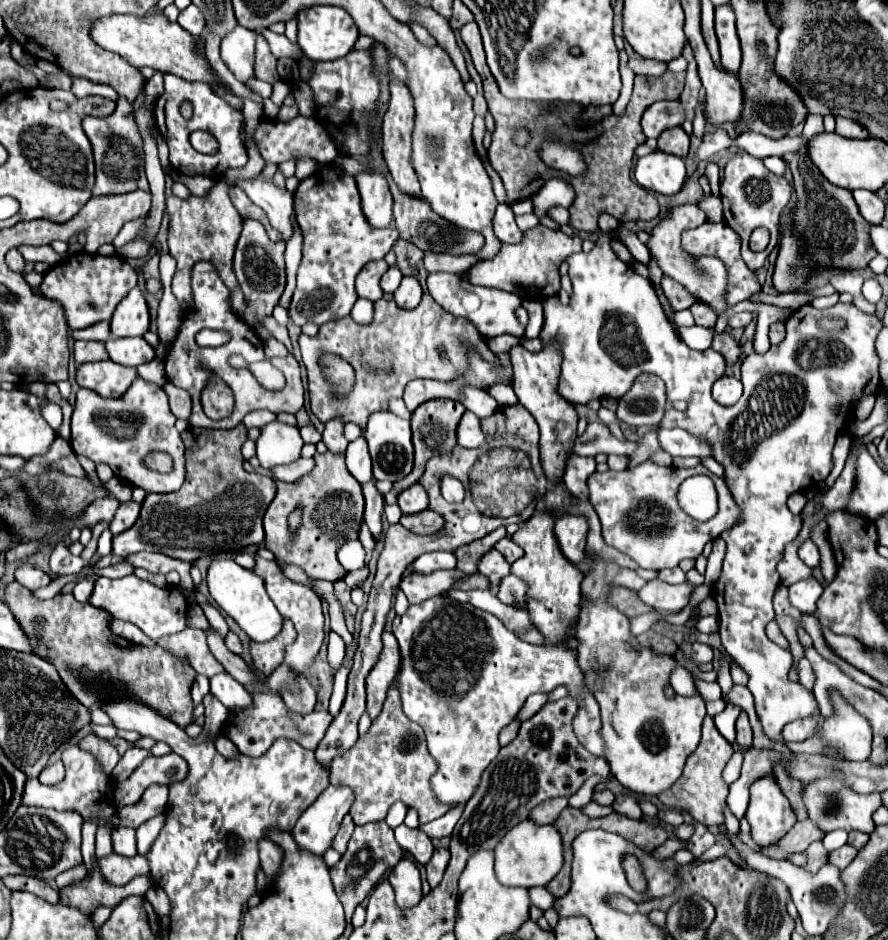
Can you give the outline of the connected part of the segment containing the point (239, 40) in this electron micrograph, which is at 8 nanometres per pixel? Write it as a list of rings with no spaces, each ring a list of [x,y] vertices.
[[[234,28],[230,36],[226,36],[220,44],[220,56],[226,62],[228,70],[236,76],[238,82],[248,86],[254,78],[254,46],[256,46],[256,32],[248,28]]]

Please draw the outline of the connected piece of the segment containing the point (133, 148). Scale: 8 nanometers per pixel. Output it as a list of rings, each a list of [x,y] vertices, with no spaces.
[[[120,96],[114,114],[106,118],[86,116],[82,128],[92,144],[94,162],[96,162],[96,184],[92,196],[110,196],[110,194],[128,194],[134,190],[148,190],[148,180],[144,172],[144,138],[140,128],[136,128],[132,104]]]

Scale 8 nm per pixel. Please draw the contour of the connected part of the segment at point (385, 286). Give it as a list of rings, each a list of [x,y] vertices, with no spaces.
[[[390,266],[388,272],[382,276],[382,290],[394,292],[400,286],[400,280],[402,280],[402,272],[396,266]]]

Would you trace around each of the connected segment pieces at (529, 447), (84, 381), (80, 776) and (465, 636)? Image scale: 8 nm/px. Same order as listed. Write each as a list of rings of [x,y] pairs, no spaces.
[[[522,404],[498,408],[492,416],[484,418],[482,424],[490,436],[522,436],[522,440],[506,440],[506,446],[526,452],[532,464],[540,462],[538,424]]]
[[[112,360],[80,364],[76,372],[76,380],[82,388],[94,390],[104,398],[120,398],[136,378],[136,368],[126,368]]]
[[[78,746],[68,747],[62,754],[62,762],[65,767],[65,777],[56,786],[42,786],[36,778],[26,780],[22,804],[24,806],[42,806],[42,808],[56,808],[56,810],[76,810],[82,814],[84,820],[98,818],[98,834],[96,834],[96,856],[108,856],[112,854],[112,840],[110,830],[106,828],[106,820],[116,812],[116,806],[112,804],[112,794],[108,792],[108,778],[100,772],[98,762],[88,754],[82,752]]]
[[[434,596],[428,598],[424,604],[410,606],[404,616],[394,618],[392,634],[400,644],[402,656],[398,672],[402,708],[404,714],[412,722],[420,724],[426,732],[428,750],[438,764],[438,772],[430,778],[430,788],[440,804],[446,804],[450,808],[464,806],[472,798],[486,766],[498,756],[500,730],[516,718],[530,694],[552,692],[560,684],[566,684],[570,688],[570,696],[582,698],[582,708],[574,718],[574,732],[580,744],[586,746],[592,754],[604,756],[604,740],[600,736],[600,708],[596,698],[582,688],[582,670],[578,664],[576,650],[560,646],[534,646],[524,640],[518,640],[518,636],[506,630],[506,626],[494,614],[488,614],[468,602],[456,602],[446,596]]]

